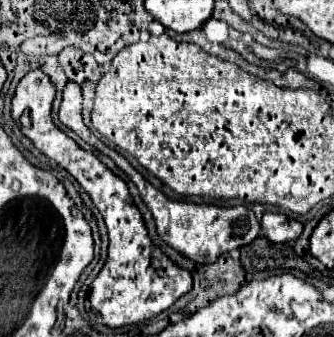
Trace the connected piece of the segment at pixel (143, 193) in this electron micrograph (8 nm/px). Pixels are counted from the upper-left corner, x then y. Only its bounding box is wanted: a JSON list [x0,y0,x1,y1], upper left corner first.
[100,147,260,265]

